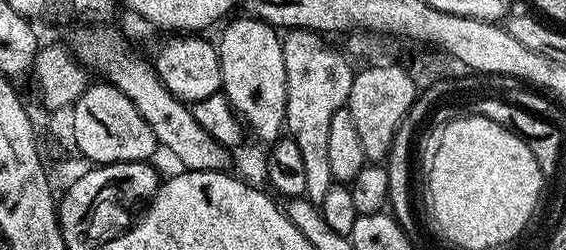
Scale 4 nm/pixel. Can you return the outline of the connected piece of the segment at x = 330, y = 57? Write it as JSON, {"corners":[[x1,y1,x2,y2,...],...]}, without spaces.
{"corners":[[293,29,287,36,289,38,283,39,284,59,286,60,286,116,284,124,287,137,292,138,293,142,298,144,298,149,302,154,303,167,306,171,305,195,311,202,319,204,322,196,326,196,326,192,330,192,330,188,334,185,329,159,330,119,334,117,334,112,347,107,354,69,352,70,351,64,334,47,327,46,323,42,325,39,313,30]]}

